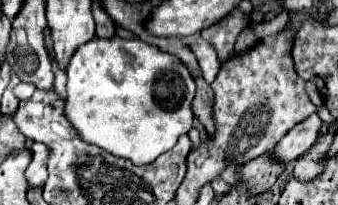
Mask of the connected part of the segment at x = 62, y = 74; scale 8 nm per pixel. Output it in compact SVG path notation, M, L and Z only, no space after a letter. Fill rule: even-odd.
M50 51L51 56L51 63L52 63L52 71L55 76L53 89L56 92L58 98L65 101L67 93L66 93L66 82L67 82L67 76L66 76L66 70L61 69L57 62L55 61L52 52Z

